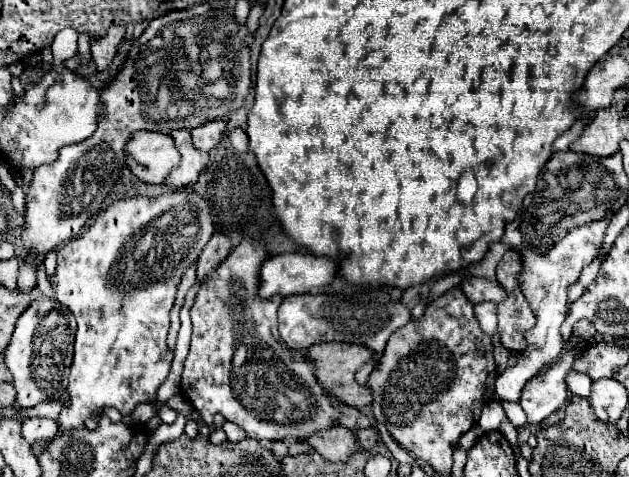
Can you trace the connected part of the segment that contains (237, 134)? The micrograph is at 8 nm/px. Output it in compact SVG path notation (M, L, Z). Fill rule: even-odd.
M235 129L231 135L229 135L229 139L231 139L231 145L237 149L237 151L247 151L249 149L249 137L247 137L247 133L243 131L243 129Z

